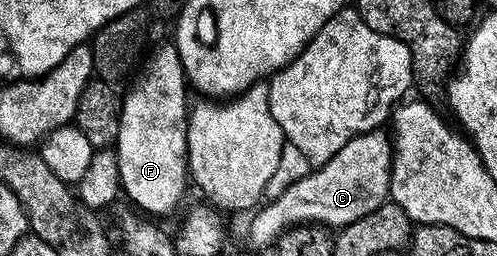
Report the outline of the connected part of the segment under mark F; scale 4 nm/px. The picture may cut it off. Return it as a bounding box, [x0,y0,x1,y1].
[117,42,189,217]

